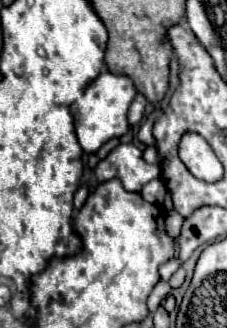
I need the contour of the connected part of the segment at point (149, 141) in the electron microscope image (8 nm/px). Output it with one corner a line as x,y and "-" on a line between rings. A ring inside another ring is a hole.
147,118
147,120
141,124
141,130
139,130
139,134
137,134
137,138
146,146
155,145
155,138
153,138
153,134
151,134
151,128
153,128
153,120

